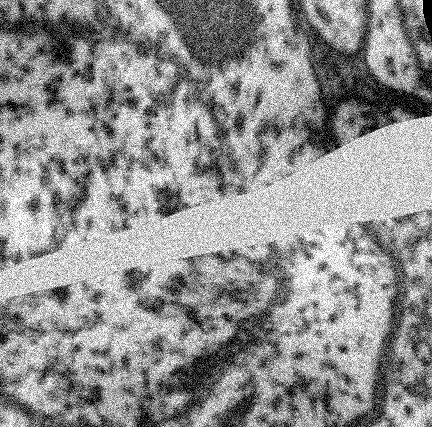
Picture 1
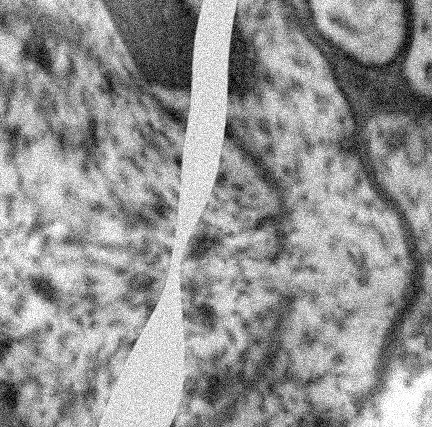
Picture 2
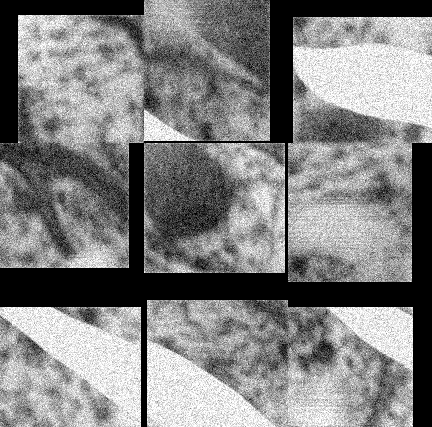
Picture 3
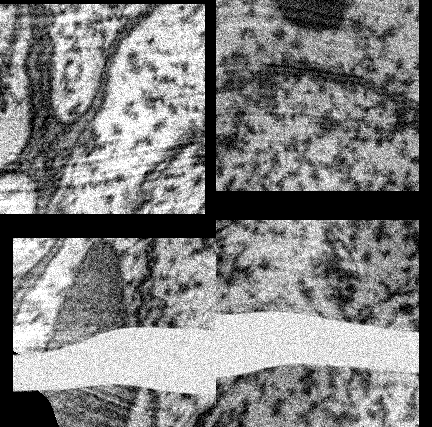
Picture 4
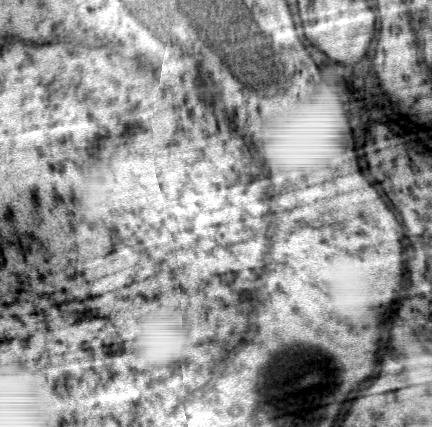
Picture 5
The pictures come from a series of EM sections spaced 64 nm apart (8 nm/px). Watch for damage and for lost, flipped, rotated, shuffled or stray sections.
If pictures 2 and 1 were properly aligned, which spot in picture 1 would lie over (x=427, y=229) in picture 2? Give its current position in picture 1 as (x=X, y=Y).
(x=420, y=266)

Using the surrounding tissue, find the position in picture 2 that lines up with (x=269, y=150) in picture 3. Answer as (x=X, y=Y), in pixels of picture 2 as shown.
(x=329, y=58)

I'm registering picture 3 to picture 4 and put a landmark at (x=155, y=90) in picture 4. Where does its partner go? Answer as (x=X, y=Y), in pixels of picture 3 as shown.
(x=72, y=61)

